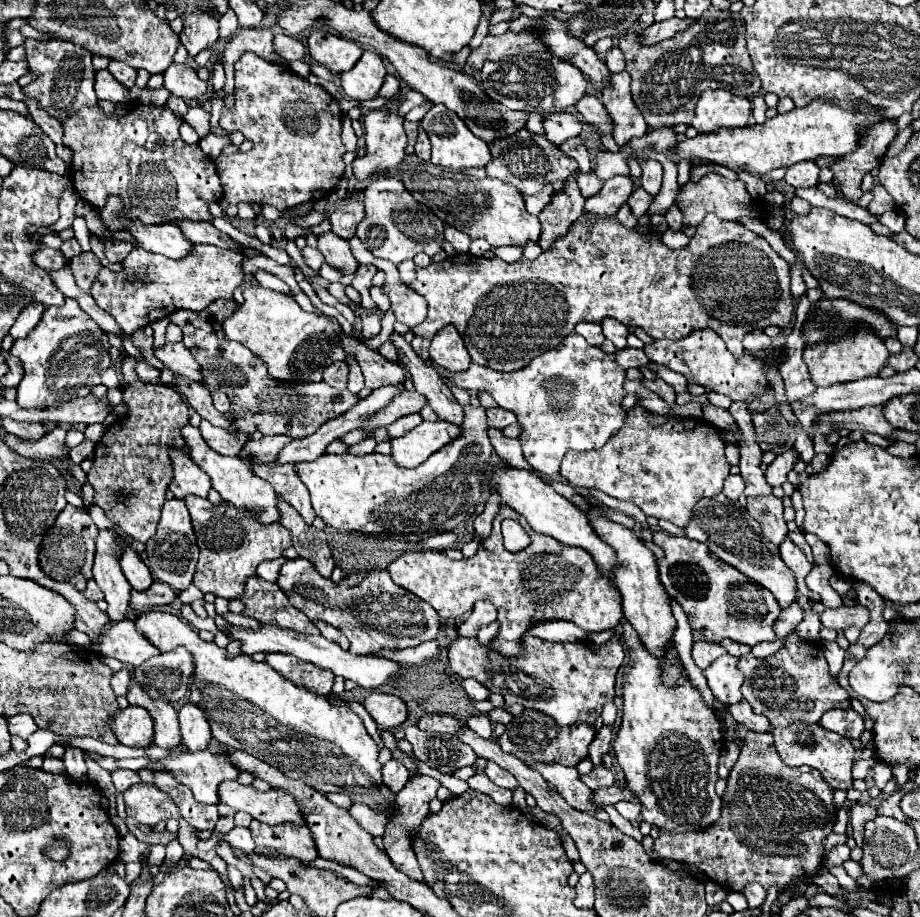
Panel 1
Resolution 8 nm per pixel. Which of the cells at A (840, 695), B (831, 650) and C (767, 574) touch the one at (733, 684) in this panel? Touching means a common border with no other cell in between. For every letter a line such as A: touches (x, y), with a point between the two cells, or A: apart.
A: touches (743, 678)
B: apart
C: apart

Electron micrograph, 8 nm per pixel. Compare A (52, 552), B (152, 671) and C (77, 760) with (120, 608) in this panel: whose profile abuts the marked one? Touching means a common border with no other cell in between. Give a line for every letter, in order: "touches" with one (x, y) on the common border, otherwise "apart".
A: touches (95, 554)
B: apart
C: apart

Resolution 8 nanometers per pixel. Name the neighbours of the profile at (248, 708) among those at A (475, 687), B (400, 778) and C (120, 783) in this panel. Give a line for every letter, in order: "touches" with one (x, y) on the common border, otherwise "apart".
A: apart
B: touches (383, 782)
C: apart

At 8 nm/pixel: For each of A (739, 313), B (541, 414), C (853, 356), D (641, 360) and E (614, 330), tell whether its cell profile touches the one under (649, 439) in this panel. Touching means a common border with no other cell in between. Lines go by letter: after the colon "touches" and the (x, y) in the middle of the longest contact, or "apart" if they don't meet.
A: apart
B: touches (594, 449)
C: apart
D: apart
E: apart

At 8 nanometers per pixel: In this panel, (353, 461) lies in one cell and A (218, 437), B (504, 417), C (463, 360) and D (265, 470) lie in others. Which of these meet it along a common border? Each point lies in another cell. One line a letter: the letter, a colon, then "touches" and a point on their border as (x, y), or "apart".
A: apart
B: touches (487, 419)
C: apart
D: touches (306, 488)

